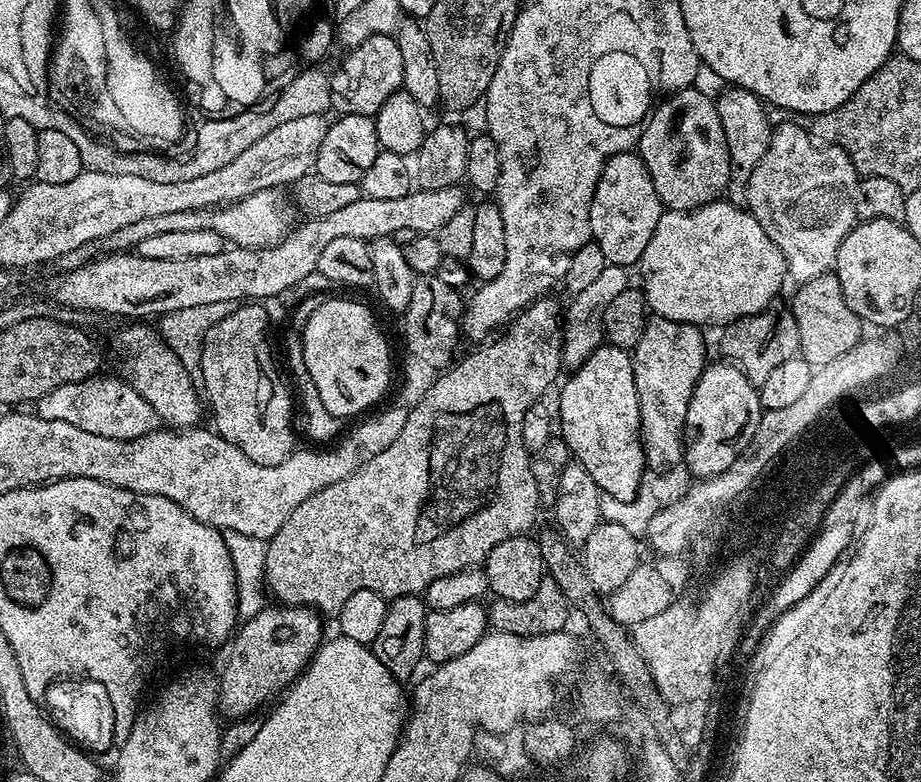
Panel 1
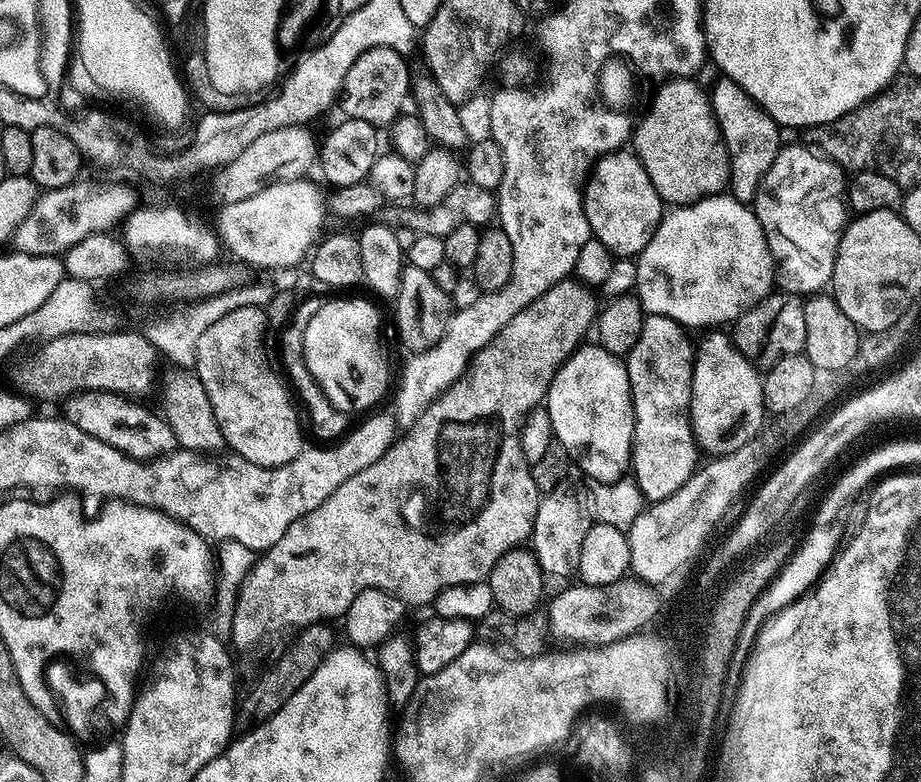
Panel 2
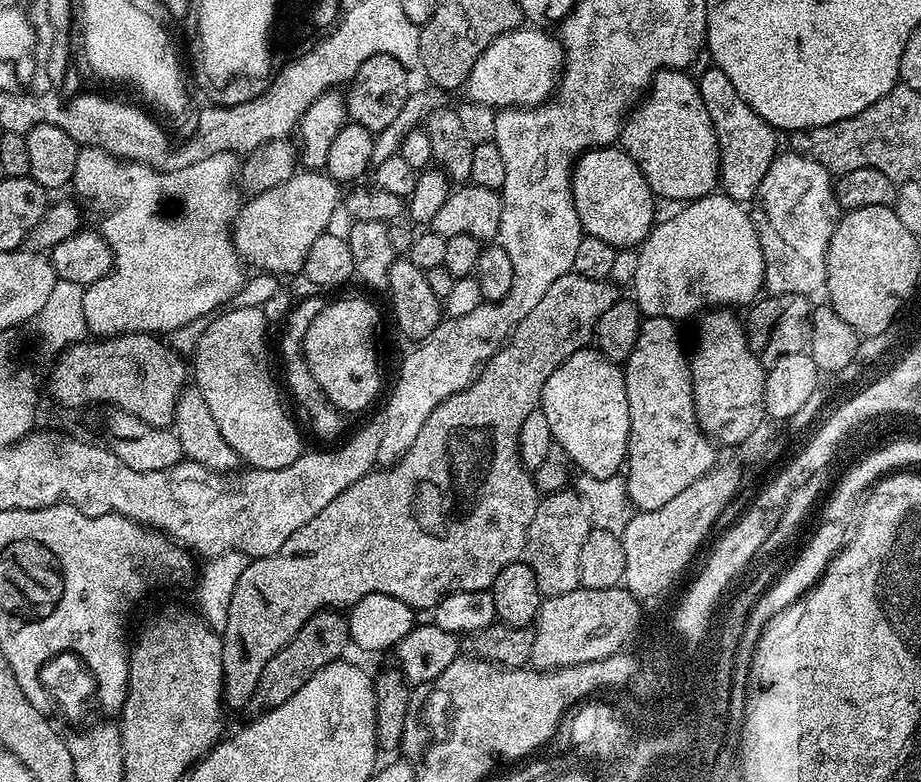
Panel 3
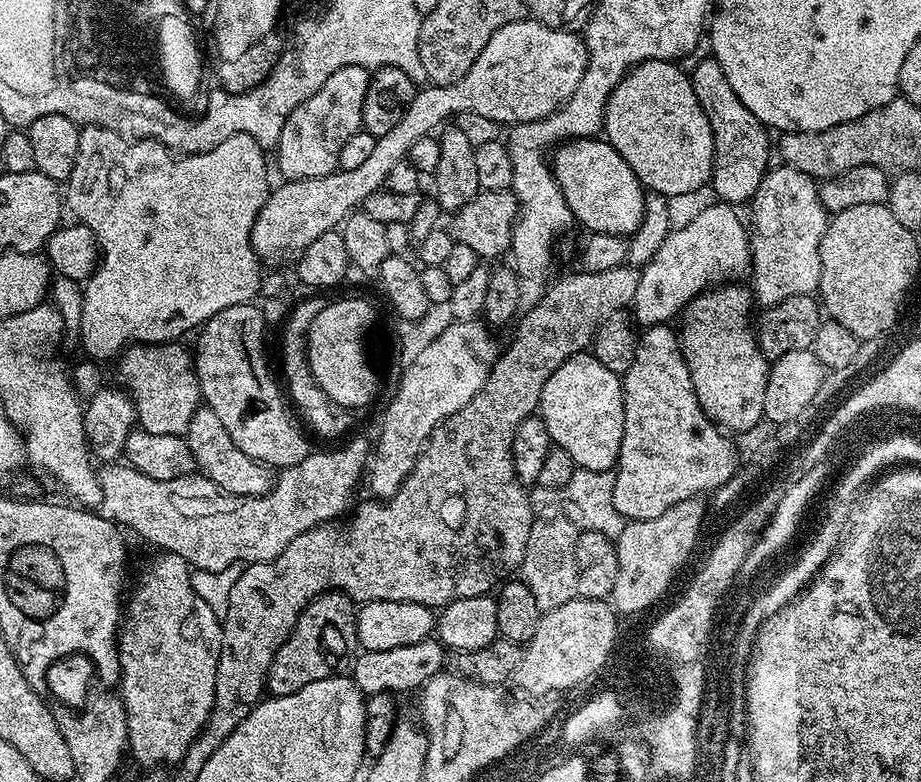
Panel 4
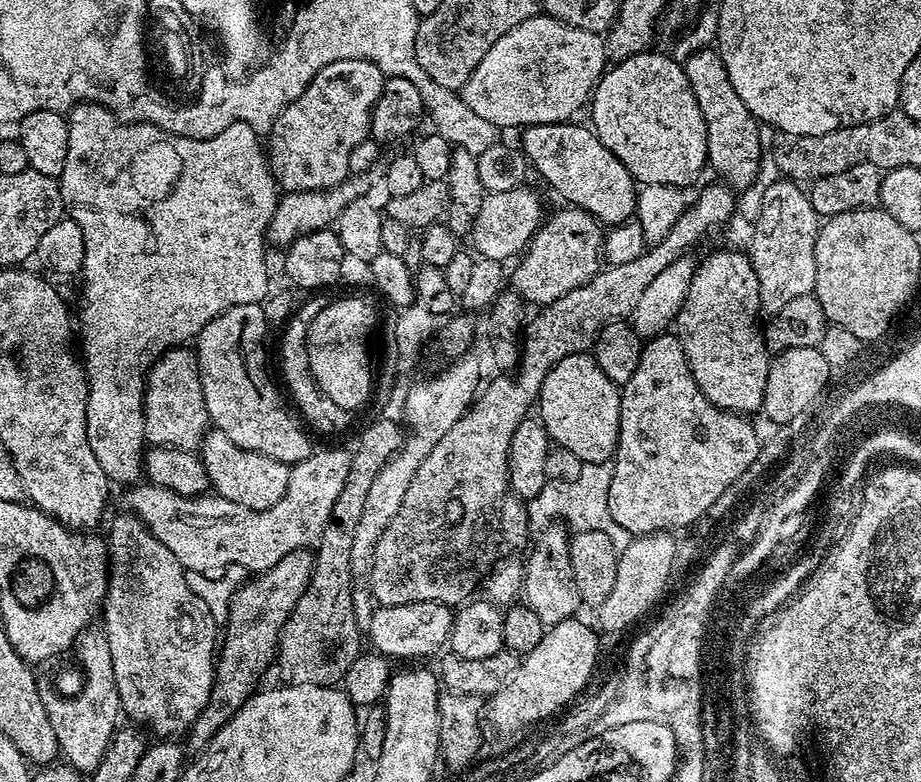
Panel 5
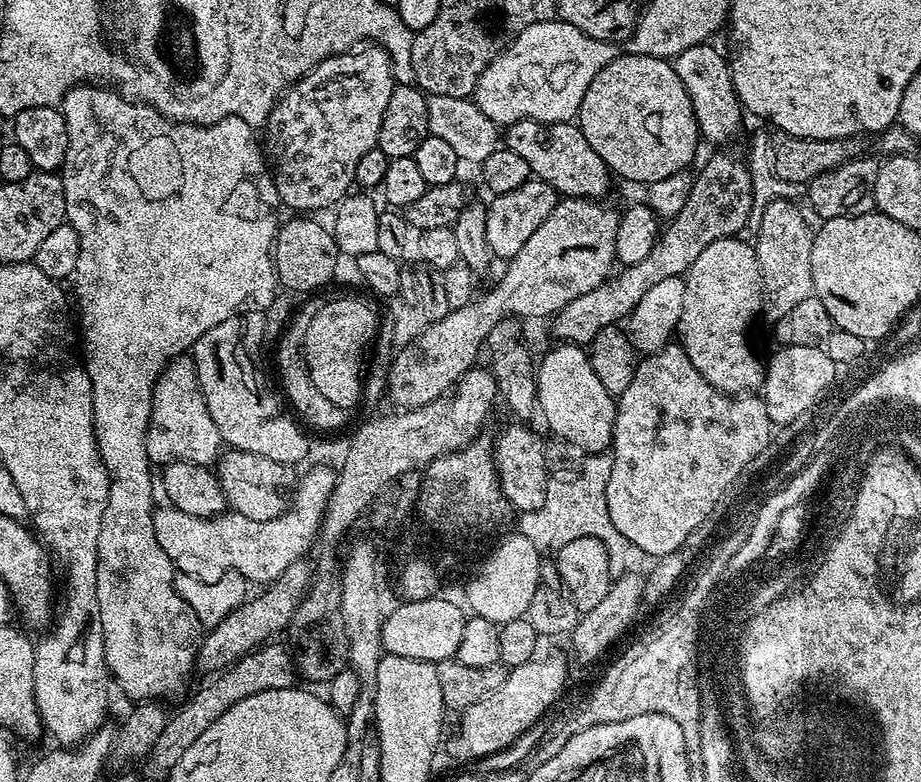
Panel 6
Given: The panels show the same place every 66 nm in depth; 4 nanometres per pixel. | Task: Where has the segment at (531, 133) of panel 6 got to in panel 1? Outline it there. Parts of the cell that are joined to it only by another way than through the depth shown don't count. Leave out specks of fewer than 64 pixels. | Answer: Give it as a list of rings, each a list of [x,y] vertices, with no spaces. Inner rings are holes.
[[[635,151],[619,152],[606,162],[590,202],[590,230],[609,264],[639,265],[642,254],[654,235],[662,205],[644,159]]]

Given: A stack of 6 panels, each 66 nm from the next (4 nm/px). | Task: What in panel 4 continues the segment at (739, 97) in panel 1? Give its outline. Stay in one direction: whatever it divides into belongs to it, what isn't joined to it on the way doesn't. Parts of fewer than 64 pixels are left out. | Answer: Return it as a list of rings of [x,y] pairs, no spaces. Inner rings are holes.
[[[715,58],[700,60],[690,68],[690,83],[694,86],[696,101],[702,106],[704,119],[712,131],[712,179],[710,188],[716,191],[715,199],[733,206],[747,205],[755,201],[758,186],[764,181],[764,175],[770,171],[768,159],[774,156],[774,140],[771,140],[769,129],[746,106],[742,106],[742,98],[734,94],[734,86],[726,82],[726,74],[722,74],[722,66]]]

